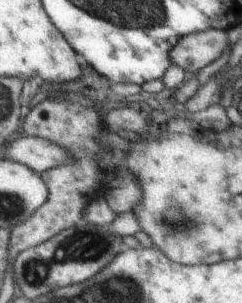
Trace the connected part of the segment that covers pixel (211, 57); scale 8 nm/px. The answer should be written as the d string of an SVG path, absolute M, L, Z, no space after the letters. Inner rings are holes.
M220 29L198 31L182 37L168 54L168 58L188 76L214 61L223 50L223 46L224 31Z

